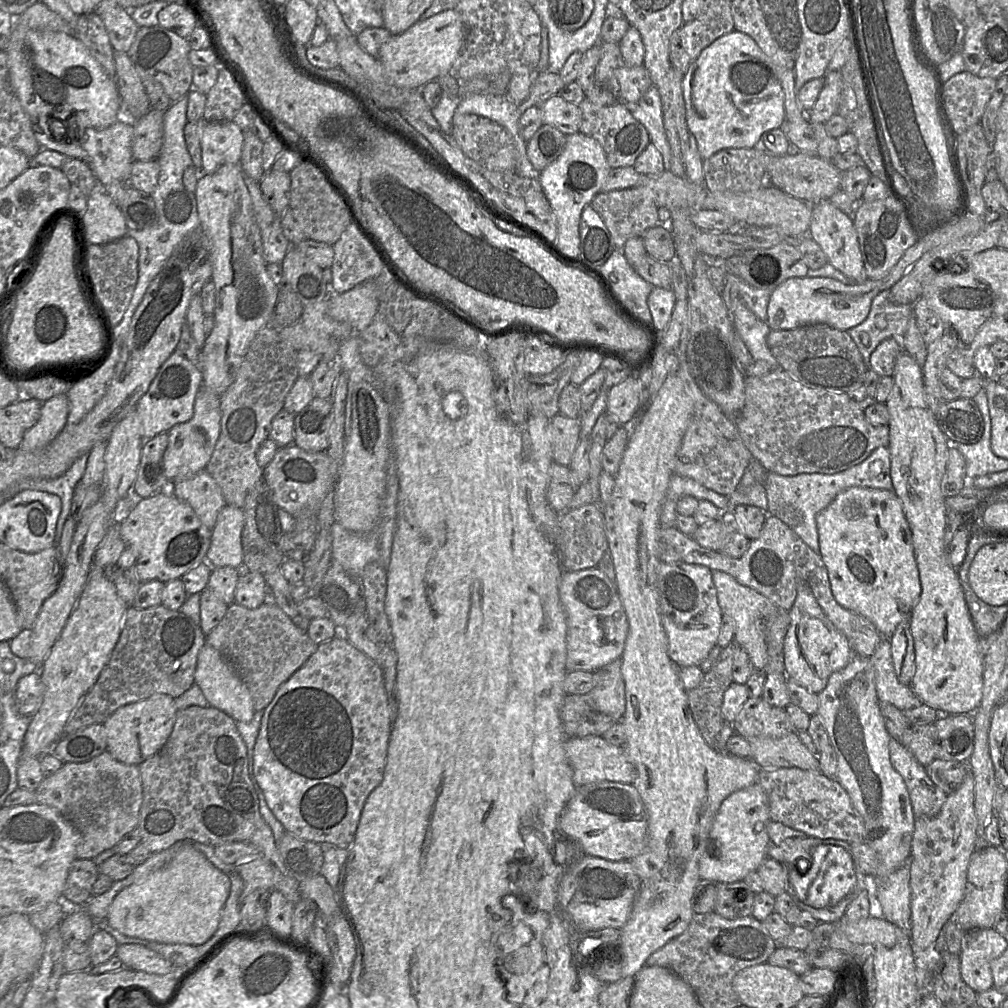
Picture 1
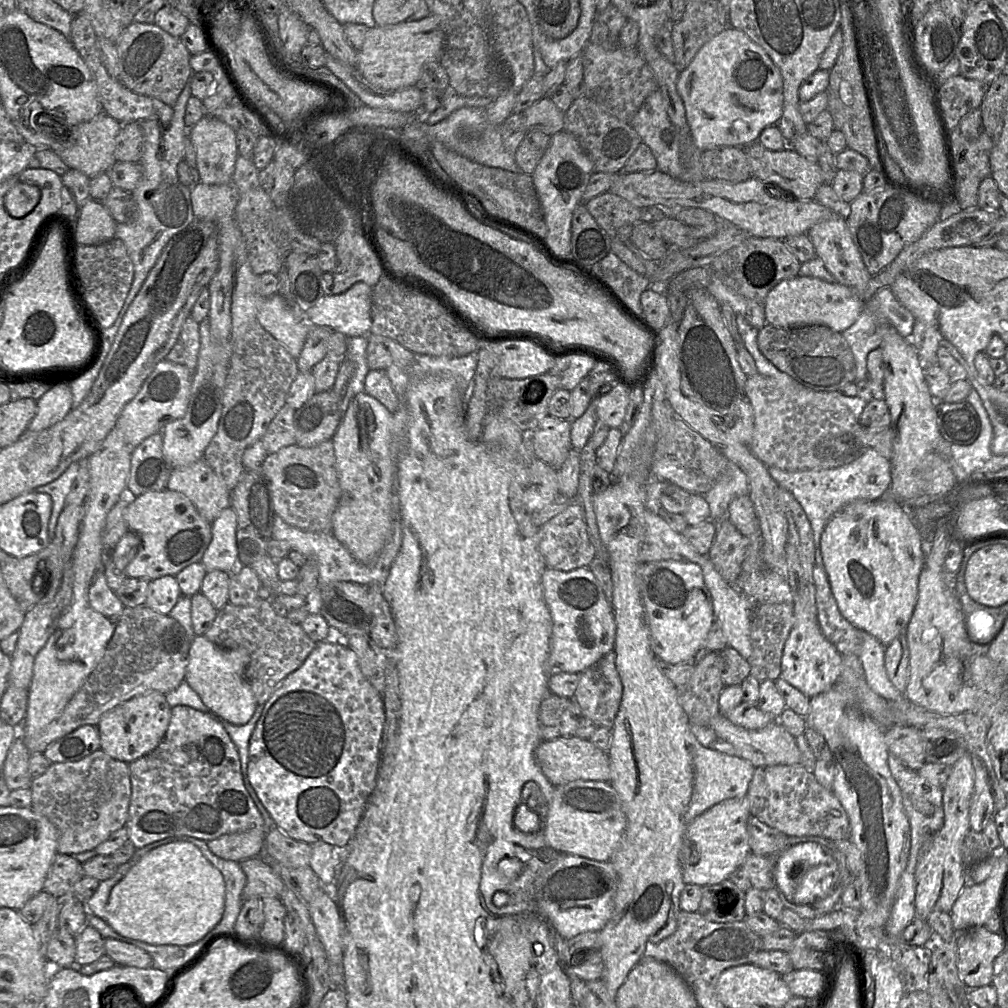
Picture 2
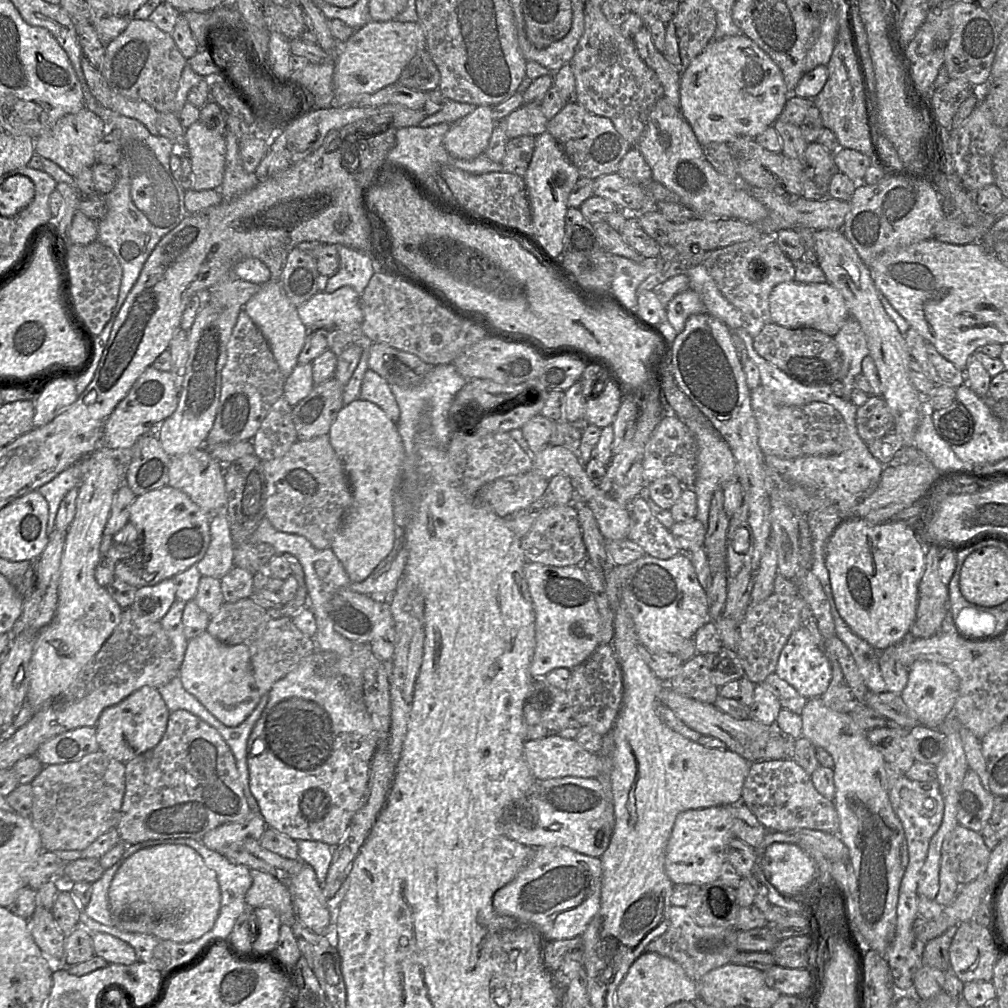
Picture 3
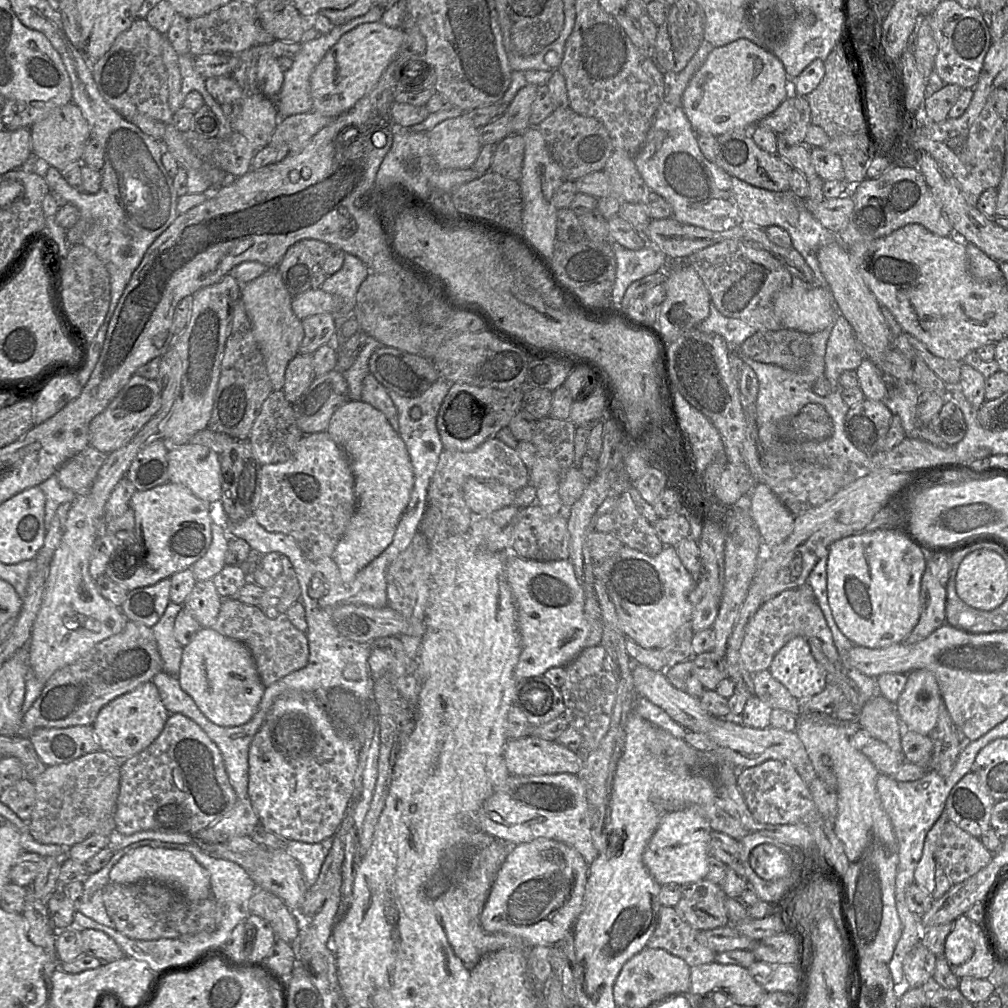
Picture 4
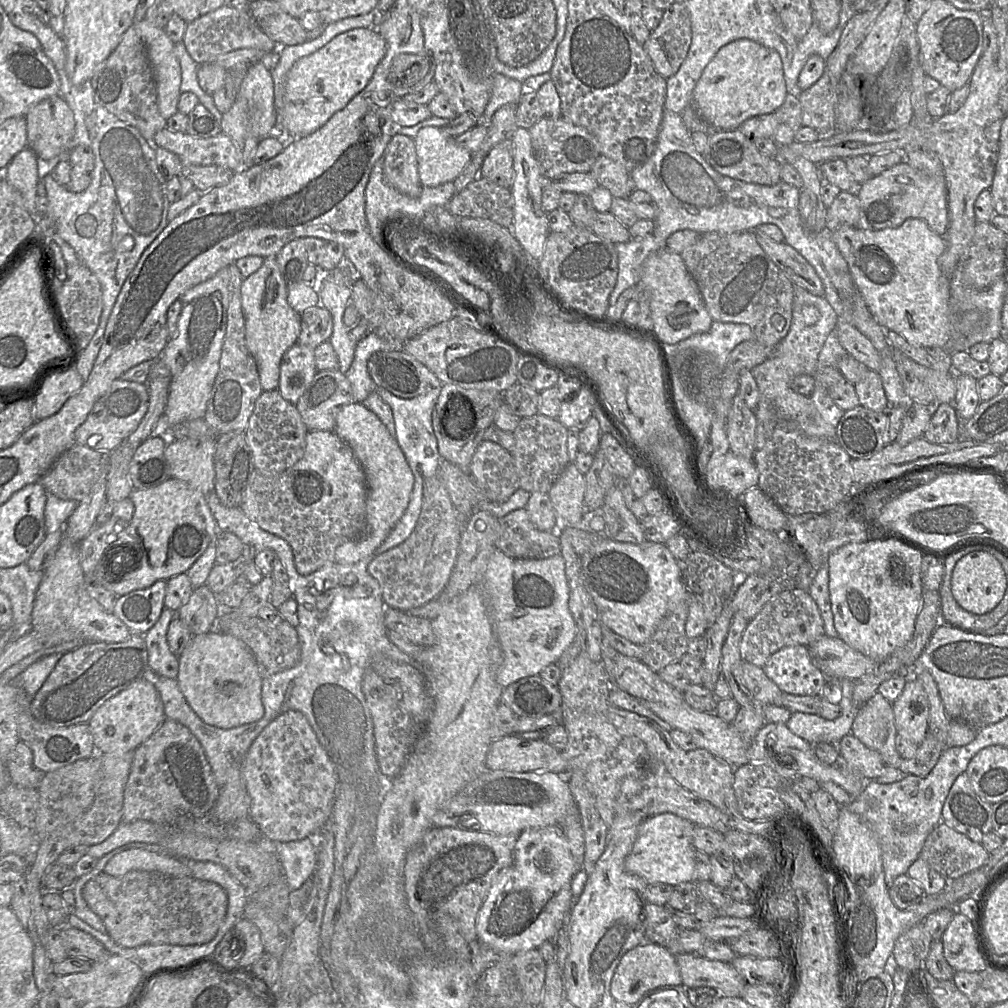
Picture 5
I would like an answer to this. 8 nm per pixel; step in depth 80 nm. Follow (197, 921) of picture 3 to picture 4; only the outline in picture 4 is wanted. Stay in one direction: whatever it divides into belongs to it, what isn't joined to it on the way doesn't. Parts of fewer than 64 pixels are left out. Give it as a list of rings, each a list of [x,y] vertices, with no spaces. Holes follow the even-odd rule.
[[[140,847],[123,856],[113,866],[109,874],[110,882],[117,884],[136,884],[153,880],[175,887],[183,897],[197,903],[211,897],[210,877],[193,855],[184,850],[169,848]]]

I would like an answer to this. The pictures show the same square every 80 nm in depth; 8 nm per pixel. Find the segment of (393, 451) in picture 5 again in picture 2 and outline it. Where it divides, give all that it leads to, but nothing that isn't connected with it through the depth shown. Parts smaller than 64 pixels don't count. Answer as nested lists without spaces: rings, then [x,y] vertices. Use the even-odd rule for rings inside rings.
[[[364,391],[351,401],[332,439],[341,489],[341,497],[333,514],[332,533],[357,561],[366,565],[378,558],[392,536],[392,488],[396,463],[391,421],[392,413]]]

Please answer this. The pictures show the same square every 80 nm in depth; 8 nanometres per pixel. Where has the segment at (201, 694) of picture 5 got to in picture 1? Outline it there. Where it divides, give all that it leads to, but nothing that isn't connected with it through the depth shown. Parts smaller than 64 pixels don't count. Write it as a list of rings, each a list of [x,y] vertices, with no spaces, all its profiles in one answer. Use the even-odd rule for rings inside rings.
[[[205,643],[198,653],[194,681],[210,706],[225,712],[235,721],[249,722],[253,718],[255,710],[247,686],[230,662],[208,643]]]

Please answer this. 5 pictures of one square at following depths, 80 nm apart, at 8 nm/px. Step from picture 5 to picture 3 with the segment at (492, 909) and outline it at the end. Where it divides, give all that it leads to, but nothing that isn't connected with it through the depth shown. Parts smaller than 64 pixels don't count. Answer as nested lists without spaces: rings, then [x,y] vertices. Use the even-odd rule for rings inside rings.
[[[550,846],[536,848],[531,860],[516,877],[498,889],[492,898],[497,914],[534,928],[545,942],[581,936],[598,913],[601,901],[602,865],[600,858],[589,857],[569,848]]]

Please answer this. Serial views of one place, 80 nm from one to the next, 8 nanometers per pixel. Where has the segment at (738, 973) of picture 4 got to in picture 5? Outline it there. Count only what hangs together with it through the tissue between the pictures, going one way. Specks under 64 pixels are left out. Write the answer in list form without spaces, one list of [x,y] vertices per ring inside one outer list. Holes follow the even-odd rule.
[[[692,953],[677,954],[675,959],[685,986],[710,987],[717,990],[720,996],[742,998],[746,981],[730,963]]]

